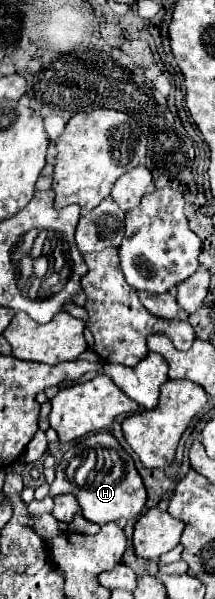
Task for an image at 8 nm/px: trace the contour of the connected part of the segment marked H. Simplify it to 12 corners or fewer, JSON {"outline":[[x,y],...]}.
{"outline":[[109,432],[55,466],[49,494],[73,494],[99,526],[137,518],[147,492]]}

